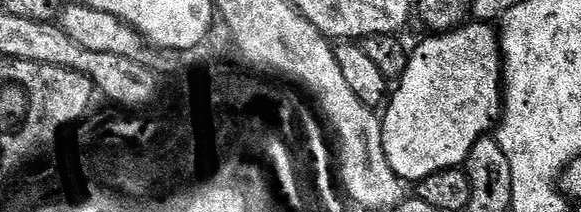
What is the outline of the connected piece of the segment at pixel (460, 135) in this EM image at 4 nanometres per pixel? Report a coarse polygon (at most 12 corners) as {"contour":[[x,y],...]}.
{"contour":[[501,38],[410,51],[381,114],[404,183],[466,163],[501,114]]}

